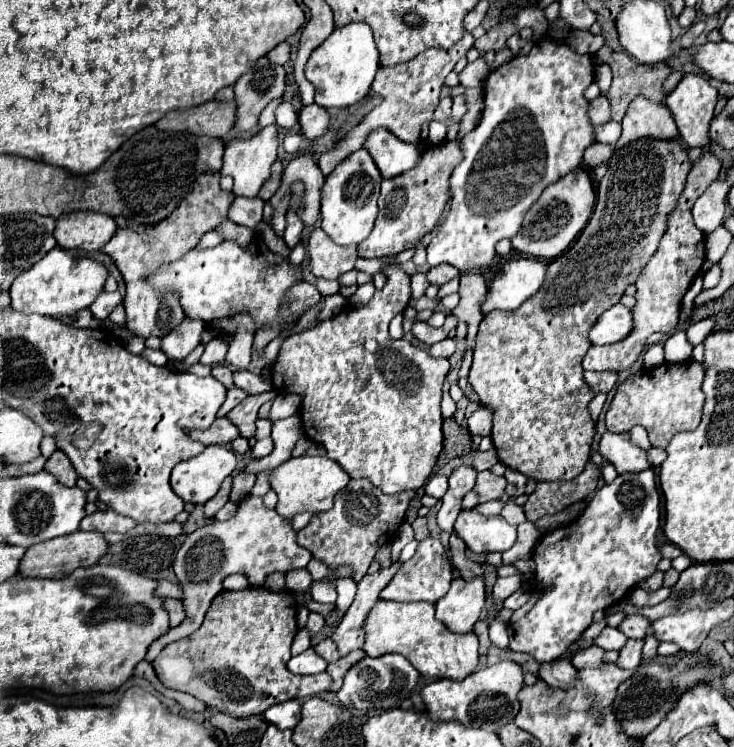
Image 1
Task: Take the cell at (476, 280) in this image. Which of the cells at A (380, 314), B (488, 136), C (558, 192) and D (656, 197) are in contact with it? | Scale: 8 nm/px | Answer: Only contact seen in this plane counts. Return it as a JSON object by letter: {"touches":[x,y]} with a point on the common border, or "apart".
{"A":"apart","B":{"touches":[467,271]},"C":"apart","D":{"touches":[477,332]}}

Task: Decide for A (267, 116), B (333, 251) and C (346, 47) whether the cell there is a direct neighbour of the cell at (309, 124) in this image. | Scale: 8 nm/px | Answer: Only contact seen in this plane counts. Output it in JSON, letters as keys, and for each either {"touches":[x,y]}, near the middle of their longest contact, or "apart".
{"A":"apart","B":"apart","C":{"touches":[320,105]}}

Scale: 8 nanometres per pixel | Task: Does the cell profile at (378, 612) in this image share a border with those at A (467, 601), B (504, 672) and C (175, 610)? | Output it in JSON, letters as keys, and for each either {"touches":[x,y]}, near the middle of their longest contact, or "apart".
{"A":{"touches":[446,625]},"B":{"touches":[456,679]},"C":"apart"}

